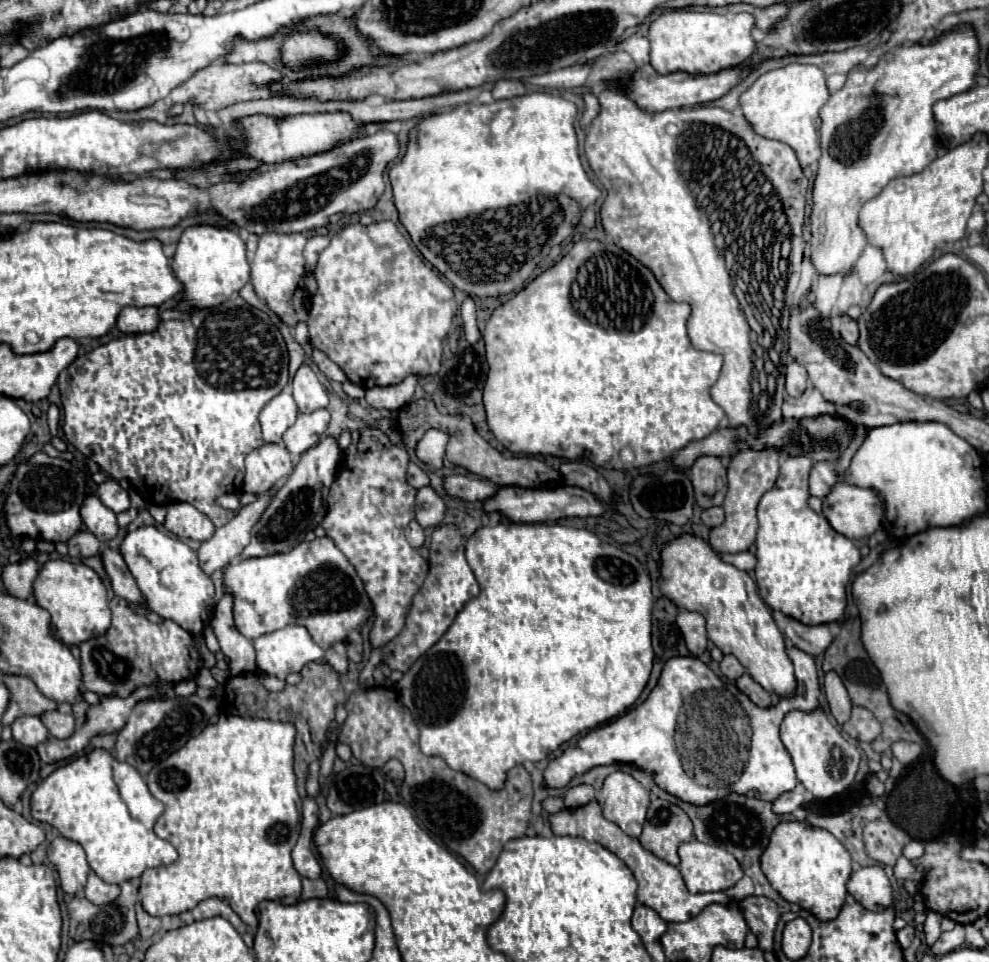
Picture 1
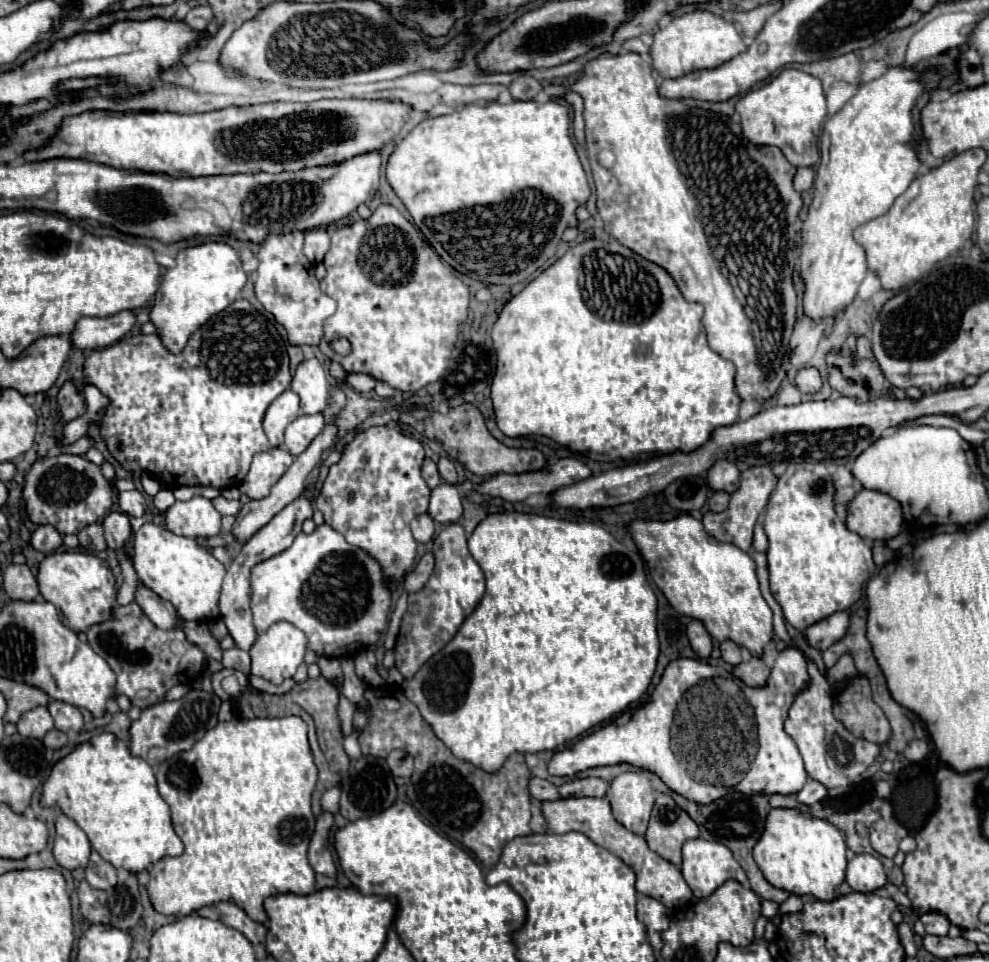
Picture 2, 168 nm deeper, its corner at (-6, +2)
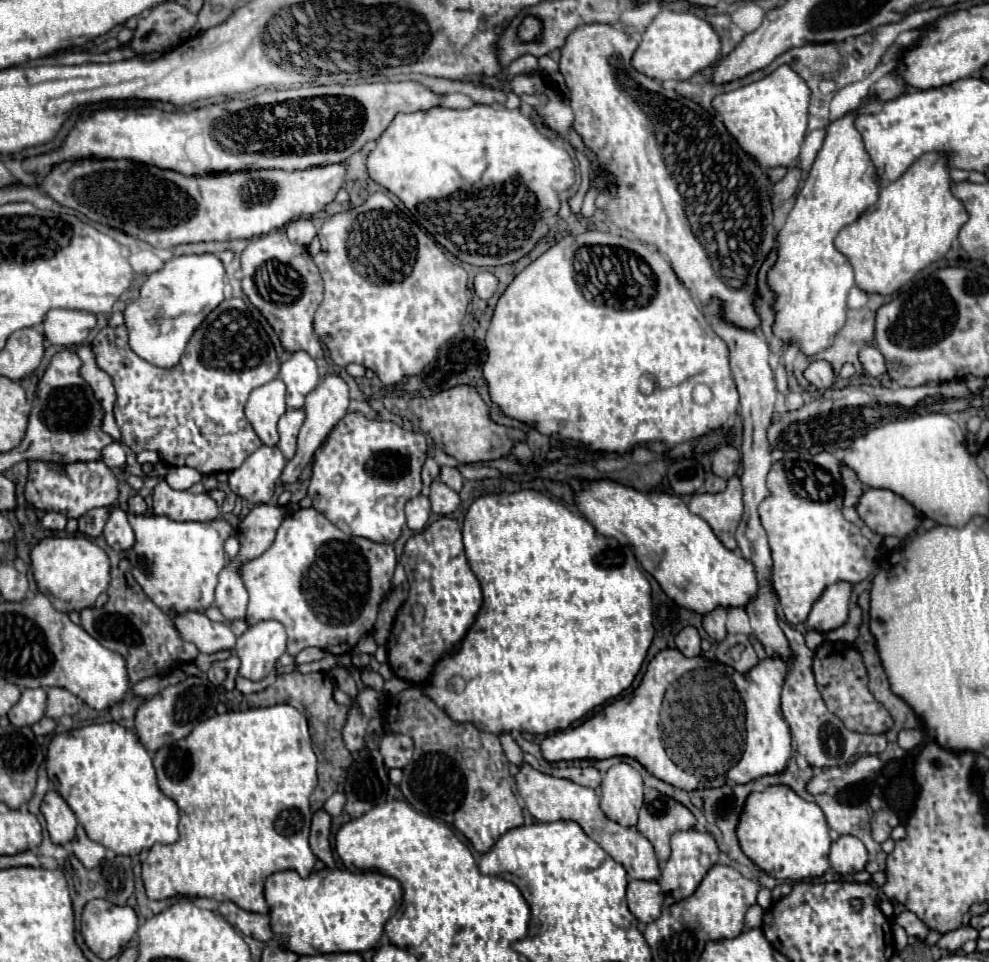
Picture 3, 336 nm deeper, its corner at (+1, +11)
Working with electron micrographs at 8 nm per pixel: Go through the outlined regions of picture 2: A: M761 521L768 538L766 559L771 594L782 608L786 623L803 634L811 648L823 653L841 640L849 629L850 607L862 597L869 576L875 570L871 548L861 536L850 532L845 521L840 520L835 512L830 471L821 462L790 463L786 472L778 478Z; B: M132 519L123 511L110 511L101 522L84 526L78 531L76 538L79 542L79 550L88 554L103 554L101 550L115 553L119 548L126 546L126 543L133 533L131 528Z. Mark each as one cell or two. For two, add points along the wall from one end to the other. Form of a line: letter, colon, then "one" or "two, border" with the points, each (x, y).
A: two, border (848, 611), (835, 611), (809, 625), (803, 633)
B: two, border (101, 522), (103, 537), (108, 549)

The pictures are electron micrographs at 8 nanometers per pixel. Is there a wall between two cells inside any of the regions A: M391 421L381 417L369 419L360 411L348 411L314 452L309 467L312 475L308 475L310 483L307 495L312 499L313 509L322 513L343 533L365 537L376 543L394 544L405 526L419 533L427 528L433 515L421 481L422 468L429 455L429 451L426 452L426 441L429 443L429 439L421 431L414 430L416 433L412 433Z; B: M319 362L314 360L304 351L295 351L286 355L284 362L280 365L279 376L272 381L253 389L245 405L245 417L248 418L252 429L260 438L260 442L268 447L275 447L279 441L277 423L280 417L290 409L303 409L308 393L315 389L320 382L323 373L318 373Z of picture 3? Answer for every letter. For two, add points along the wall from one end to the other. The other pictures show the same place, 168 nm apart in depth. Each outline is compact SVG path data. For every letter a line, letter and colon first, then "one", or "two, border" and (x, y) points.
A: two, border (423, 492), (421, 491), (404, 505), (405, 525)
B: two, border (279, 376), (285, 384), (284, 402), (287, 409)

